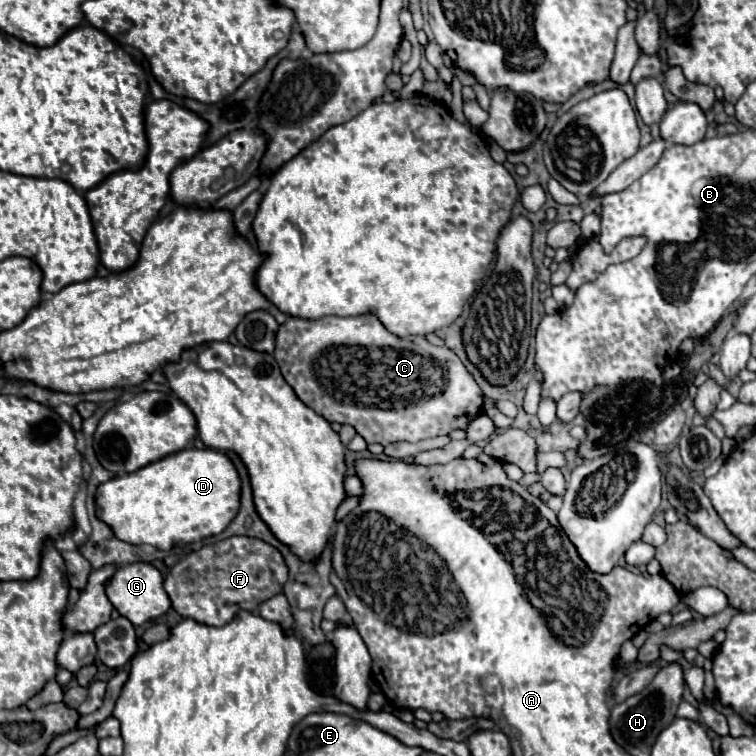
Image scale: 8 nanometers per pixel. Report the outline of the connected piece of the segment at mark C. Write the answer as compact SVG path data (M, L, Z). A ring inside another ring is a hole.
M375 315L321 317L317 321L289 317L277 331L273 357L285 381L307 407L329 423L355 427L367 443L385 447L399 441L415 443L429 437L451 435L455 429L467 431L469 423L483 413L483 391L455 351L431 345L421 335L397 337L389 333Z

